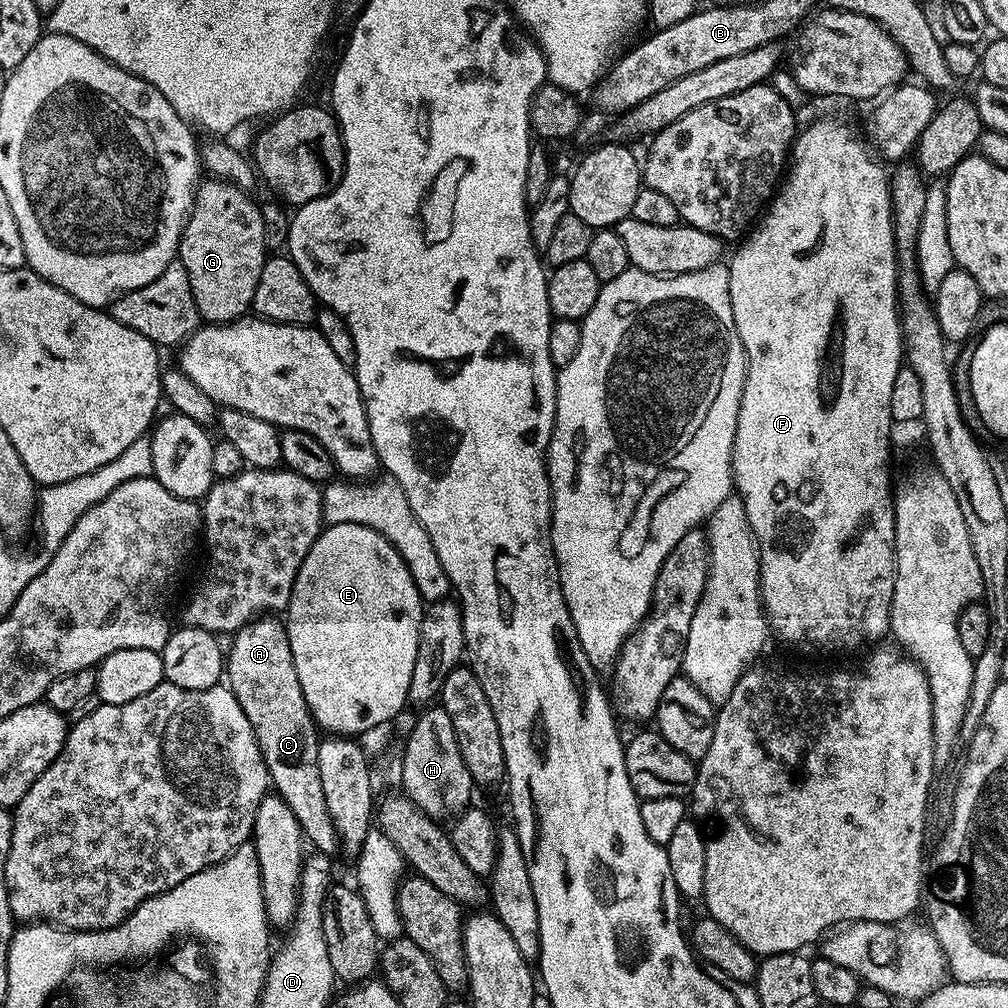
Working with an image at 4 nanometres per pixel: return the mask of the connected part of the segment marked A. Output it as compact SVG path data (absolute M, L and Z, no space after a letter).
M261 618L251 628L235 633L234 647L229 647L226 658L228 687L252 727L272 724L272 720L280 720L280 716L312 716L298 682L298 670L294 670L294 654L290 654L287 627L272 620L275 619Z

